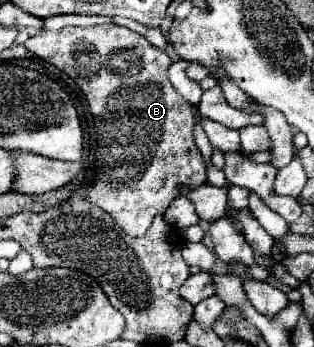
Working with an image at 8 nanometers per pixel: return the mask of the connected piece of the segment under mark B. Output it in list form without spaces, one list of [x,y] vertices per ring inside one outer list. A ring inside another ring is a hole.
[[[119,25],[65,27],[61,31],[41,31],[25,41],[25,47],[37,57],[49,61],[67,73],[83,91],[97,127],[97,149],[93,163],[93,183],[85,199],[109,213],[131,237],[143,235],[155,215],[165,215],[181,189],[197,189],[205,183],[205,163],[193,141],[195,109],[169,83],[167,69],[171,59],[165,51],[153,47],[143,35]]]

